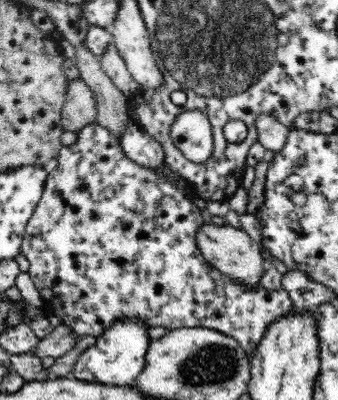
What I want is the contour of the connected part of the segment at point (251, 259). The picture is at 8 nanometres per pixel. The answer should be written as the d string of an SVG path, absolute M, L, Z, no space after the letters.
M213 223L204 224L198 230L196 243L198 243L204 259L226 277L243 286L249 286L249 288L261 286L260 280L262 280L266 264L263 249L260 247L260 243L252 240L252 237L244 230L232 228L228 224L223 226L216 226Z

